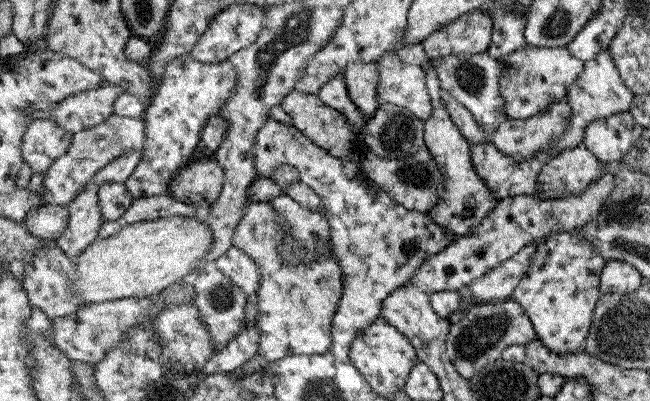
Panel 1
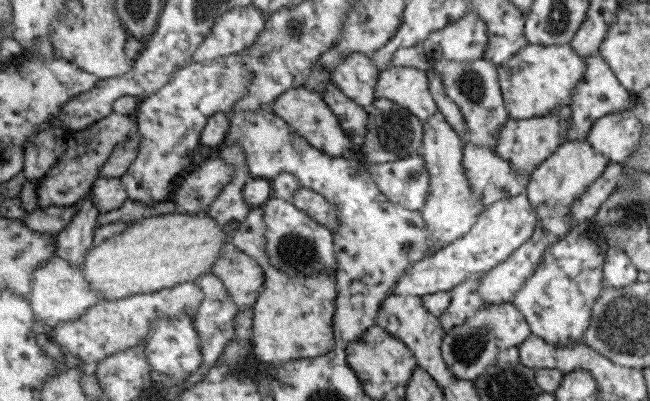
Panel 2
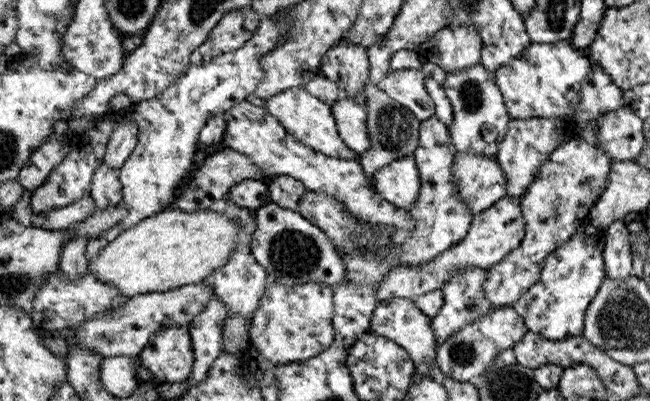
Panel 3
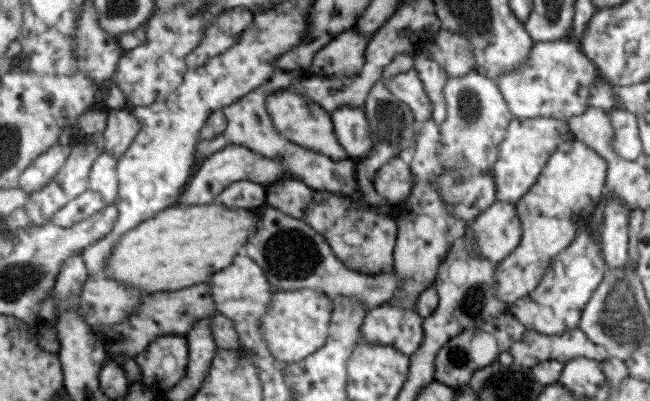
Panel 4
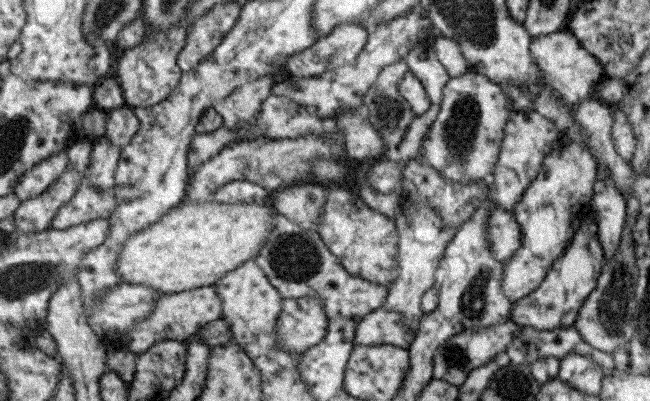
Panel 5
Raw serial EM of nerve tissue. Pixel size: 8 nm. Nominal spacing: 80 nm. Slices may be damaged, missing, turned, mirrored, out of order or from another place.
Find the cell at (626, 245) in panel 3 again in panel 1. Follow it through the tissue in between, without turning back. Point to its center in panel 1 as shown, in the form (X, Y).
(619, 277)

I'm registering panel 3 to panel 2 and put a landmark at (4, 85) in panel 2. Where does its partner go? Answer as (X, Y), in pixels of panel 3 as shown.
(4, 85)

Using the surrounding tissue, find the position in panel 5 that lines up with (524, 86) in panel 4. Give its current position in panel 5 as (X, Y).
(523, 81)

